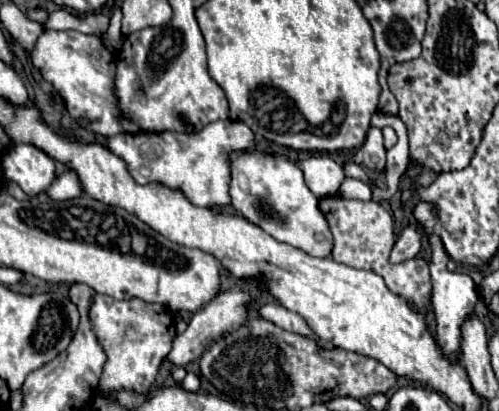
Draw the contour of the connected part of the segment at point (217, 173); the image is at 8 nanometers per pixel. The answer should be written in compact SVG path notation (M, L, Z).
M231 119L209 123L201 133L121 133L109 137L105 145L119 157L125 159L133 179L141 185L157 181L171 189L181 189L193 205L199 207L217 207L229 203L229 153L233 151L251 151L257 149L255 136L244 123Z

